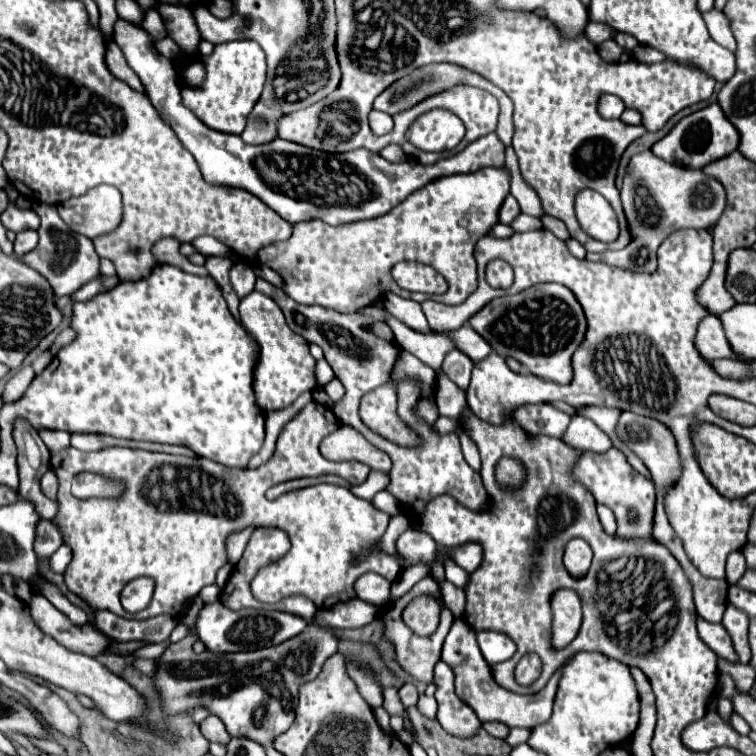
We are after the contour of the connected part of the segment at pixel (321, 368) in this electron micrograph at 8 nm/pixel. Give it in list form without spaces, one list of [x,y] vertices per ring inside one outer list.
[[[325,358],[317,362],[315,374],[317,374],[317,384],[327,384],[333,378],[333,370],[331,370],[331,366],[329,366],[329,362]]]

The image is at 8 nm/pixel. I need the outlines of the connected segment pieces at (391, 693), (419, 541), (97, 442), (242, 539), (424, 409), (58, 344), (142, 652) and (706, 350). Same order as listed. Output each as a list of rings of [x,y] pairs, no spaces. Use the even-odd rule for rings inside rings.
[[[387,688],[387,690],[383,692],[383,708],[385,708],[391,716],[393,716],[393,714],[403,716],[403,718],[405,718],[405,730],[411,732],[411,726],[409,726],[409,722],[407,722],[407,710],[403,708],[403,704],[401,704],[401,700],[399,700],[399,696],[397,696],[397,688]]]
[[[409,528],[399,536],[397,550],[407,562],[419,562],[419,560],[433,562],[437,552],[437,542],[429,534]]]
[[[71,434],[71,446],[81,452],[99,452],[101,448],[111,448],[111,446],[135,448],[135,442],[111,436],[99,436],[99,434]]]
[[[247,528],[247,530],[237,532],[237,534],[233,534],[229,538],[229,542],[227,542],[227,554],[229,554],[229,562],[231,564],[237,564],[237,560],[241,558],[241,554],[245,550],[245,544],[247,544],[247,540],[251,536],[251,532],[253,532],[253,528]]]
[[[431,398],[419,400],[419,402],[417,402],[417,408],[415,408],[415,414],[421,416],[421,420],[425,420],[427,424],[433,424],[433,422],[439,418],[437,406],[435,406],[435,402],[433,402]]]
[[[65,328],[63,332],[59,332],[59,334],[57,334],[57,338],[55,338],[53,346],[51,346],[51,352],[53,352],[53,354],[57,354],[57,352],[59,352],[59,348],[63,348],[65,344],[69,344],[73,338],[75,338],[75,332],[73,332],[71,328]]]
[[[163,642],[163,644],[147,644],[147,646],[141,646],[139,650],[135,650],[133,656],[137,656],[137,658],[159,658],[163,654],[165,646],[167,646],[167,642]]]
[[[709,316],[705,320],[701,320],[701,324],[697,326],[697,334],[695,334],[695,344],[697,350],[701,352],[701,356],[705,360],[715,360],[715,358],[741,358],[737,354],[733,354],[721,322],[717,316]]]

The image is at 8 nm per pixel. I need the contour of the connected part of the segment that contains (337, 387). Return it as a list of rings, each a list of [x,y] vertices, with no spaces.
[[[333,378],[327,386],[325,386],[325,392],[329,394],[329,398],[333,400],[333,402],[337,402],[337,400],[341,400],[341,396],[345,394],[345,390],[343,390],[343,384],[337,380],[337,378]]]

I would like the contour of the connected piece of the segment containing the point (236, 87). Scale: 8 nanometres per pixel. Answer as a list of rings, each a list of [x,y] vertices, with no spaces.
[[[253,40],[225,42],[217,44],[213,54],[203,56],[201,64],[205,68],[205,86],[195,88],[183,82],[183,104],[209,128],[229,134],[241,134],[247,122],[247,114],[259,100],[266,81],[267,63],[264,51]]]

